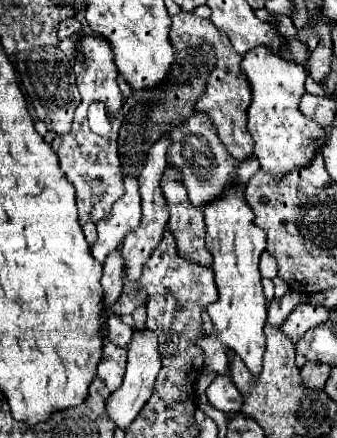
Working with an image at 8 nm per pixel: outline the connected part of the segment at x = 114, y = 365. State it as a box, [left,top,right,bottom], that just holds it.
[97,341,127,391]

